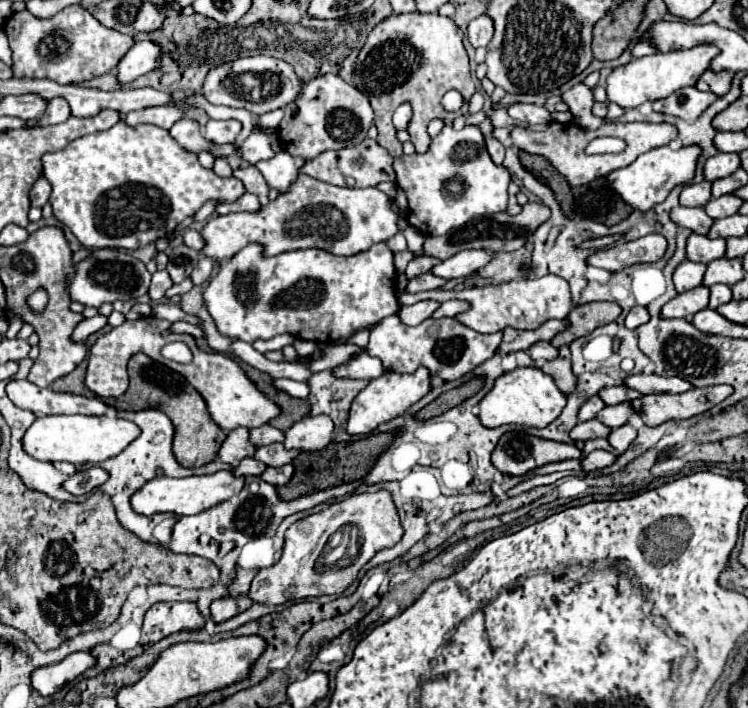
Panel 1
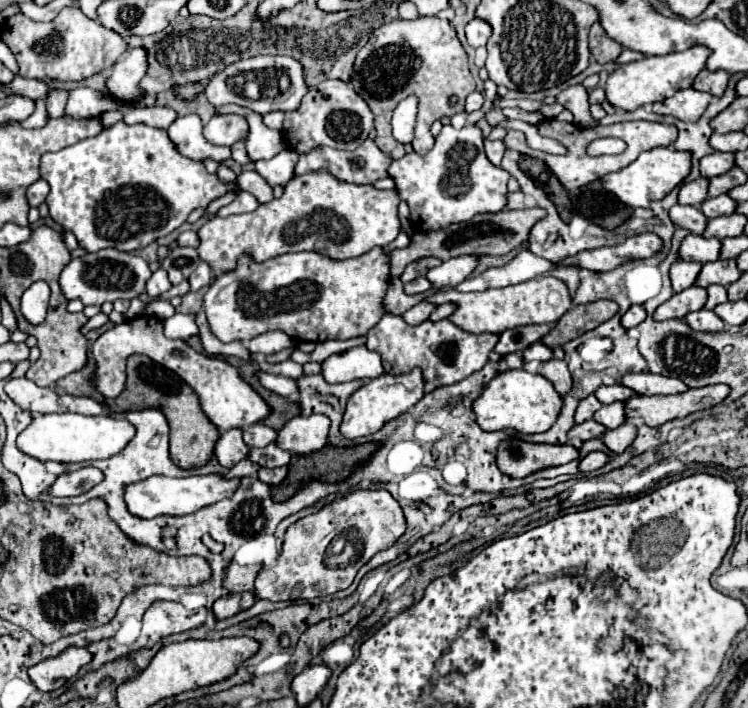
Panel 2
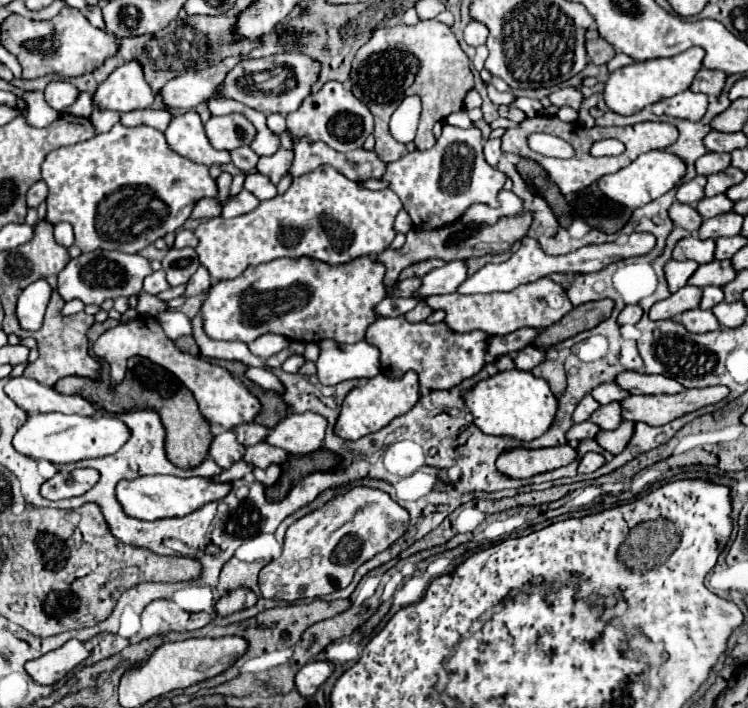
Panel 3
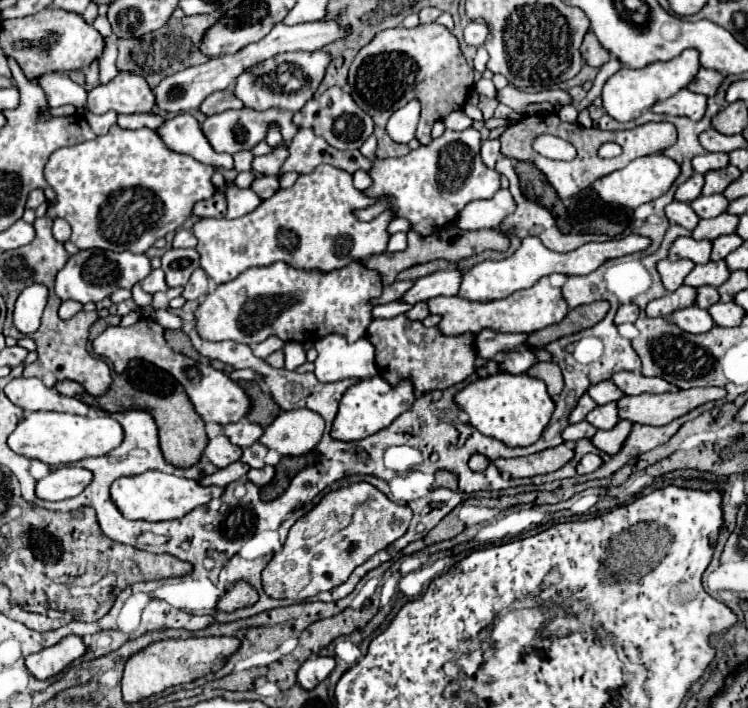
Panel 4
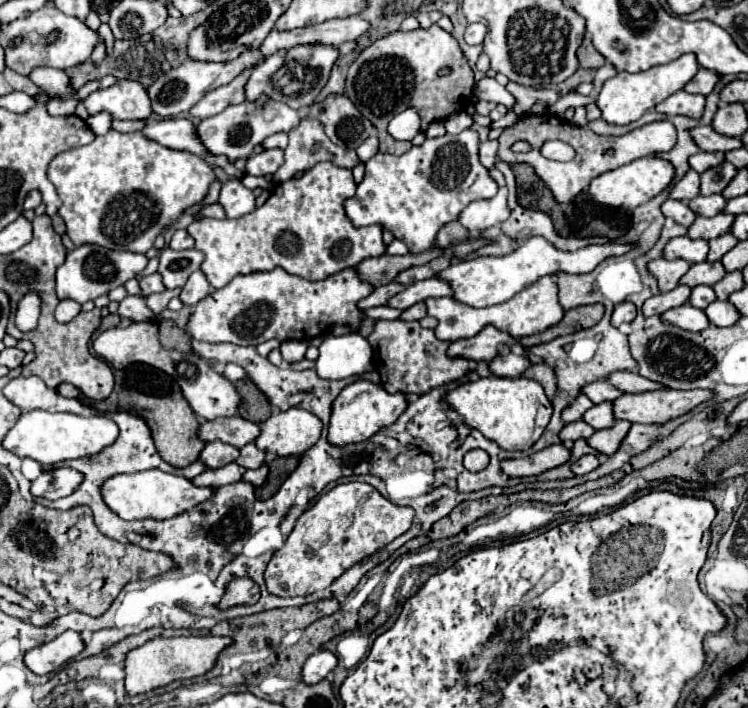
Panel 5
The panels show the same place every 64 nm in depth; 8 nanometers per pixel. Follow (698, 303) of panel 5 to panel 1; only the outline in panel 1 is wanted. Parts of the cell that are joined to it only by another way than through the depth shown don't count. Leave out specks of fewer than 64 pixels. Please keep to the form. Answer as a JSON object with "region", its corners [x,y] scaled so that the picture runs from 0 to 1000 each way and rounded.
{"region":[[[971,401],[949,404],[949,429],[947,429],[947,435],[960,435],[960,432],[976,427],[976,424],[979,424],[976,404],[971,404]]]}

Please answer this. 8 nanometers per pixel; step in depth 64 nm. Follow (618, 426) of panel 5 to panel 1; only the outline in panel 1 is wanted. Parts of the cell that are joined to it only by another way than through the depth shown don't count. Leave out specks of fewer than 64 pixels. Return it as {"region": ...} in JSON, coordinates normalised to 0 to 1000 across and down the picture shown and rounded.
{"region":[[[834,599],[834,602],[821,605],[821,607],[816,610],[813,624],[824,633],[824,638],[826,638],[826,641],[832,641],[832,638],[837,638],[837,636],[840,636],[840,630],[845,627],[845,621],[848,621],[848,619],[850,619],[850,607],[848,607],[842,599]]]}

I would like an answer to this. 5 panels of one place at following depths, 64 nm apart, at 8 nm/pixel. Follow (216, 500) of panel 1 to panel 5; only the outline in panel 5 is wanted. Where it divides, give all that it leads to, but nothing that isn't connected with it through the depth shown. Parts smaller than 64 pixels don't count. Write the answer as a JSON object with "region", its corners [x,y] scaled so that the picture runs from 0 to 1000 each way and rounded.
{"region":[[[193,664],[182,669],[158,669],[139,681],[136,686],[139,709],[163,732],[163,734],[222,734],[233,732],[289,698],[289,689],[265,689],[246,672],[222,669],[217,664]]]}

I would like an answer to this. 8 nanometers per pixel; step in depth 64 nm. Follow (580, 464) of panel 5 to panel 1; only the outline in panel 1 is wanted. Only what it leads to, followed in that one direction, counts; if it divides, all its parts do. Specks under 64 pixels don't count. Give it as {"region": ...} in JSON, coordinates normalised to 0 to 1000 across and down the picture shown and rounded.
{"region":[[[794,636],[789,638],[781,650],[778,650],[778,664],[781,667],[794,667],[794,664],[805,664],[810,658],[816,658],[824,650],[824,641],[810,638],[810,636]]]}

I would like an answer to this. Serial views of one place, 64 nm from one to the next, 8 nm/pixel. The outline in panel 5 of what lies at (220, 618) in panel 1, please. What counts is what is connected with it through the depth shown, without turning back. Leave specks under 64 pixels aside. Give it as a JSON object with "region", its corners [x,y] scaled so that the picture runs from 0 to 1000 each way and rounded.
{"region":[[[313,816],[302,828],[302,839],[297,842],[291,859],[302,862],[302,859],[310,859],[310,856],[340,853],[345,845],[348,845],[348,833],[334,816]]]}

